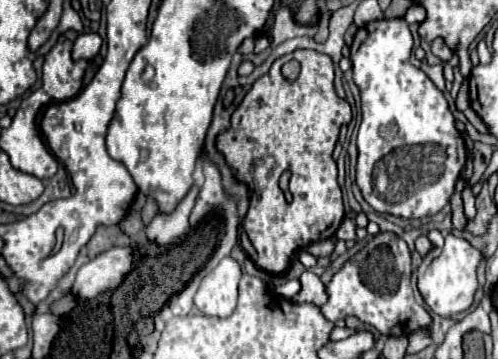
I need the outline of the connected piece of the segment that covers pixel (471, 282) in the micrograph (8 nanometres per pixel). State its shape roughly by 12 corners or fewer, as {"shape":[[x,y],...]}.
{"shape":[[448,235],[418,267],[424,303],[440,317],[472,305],[482,251]]}

